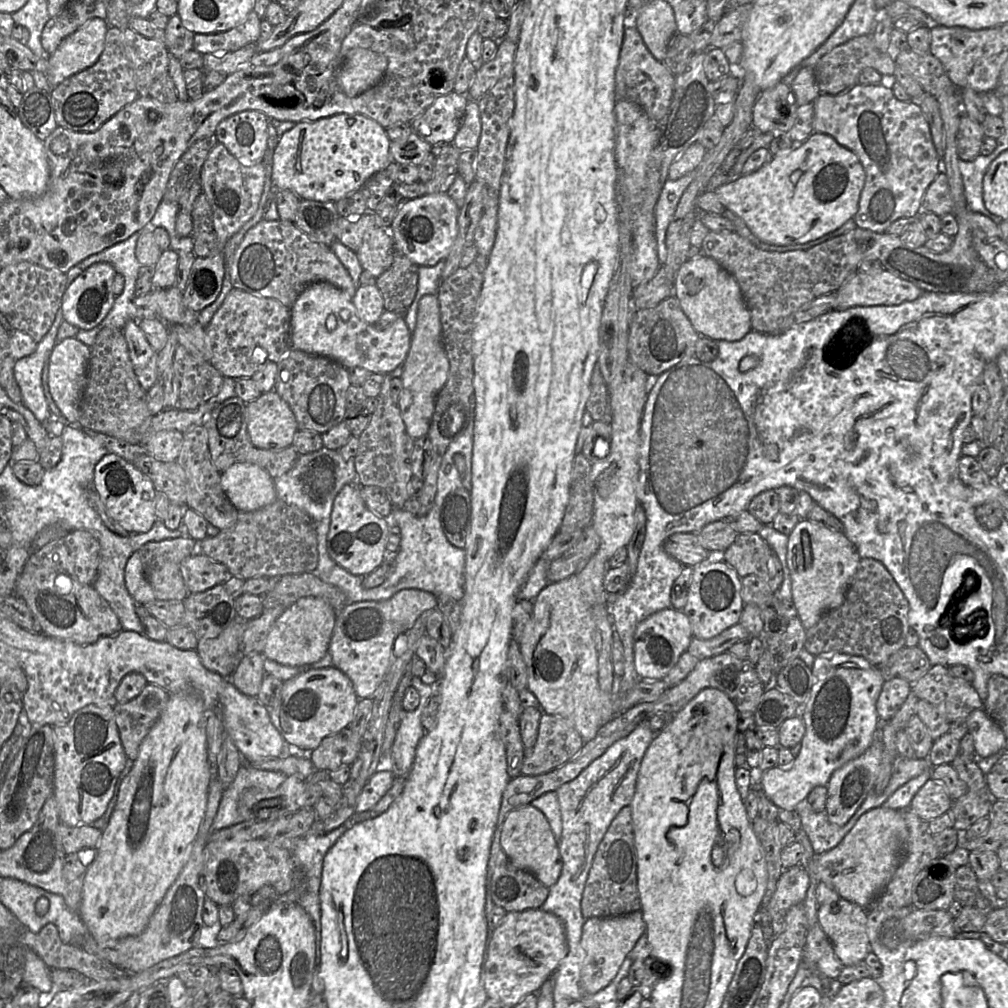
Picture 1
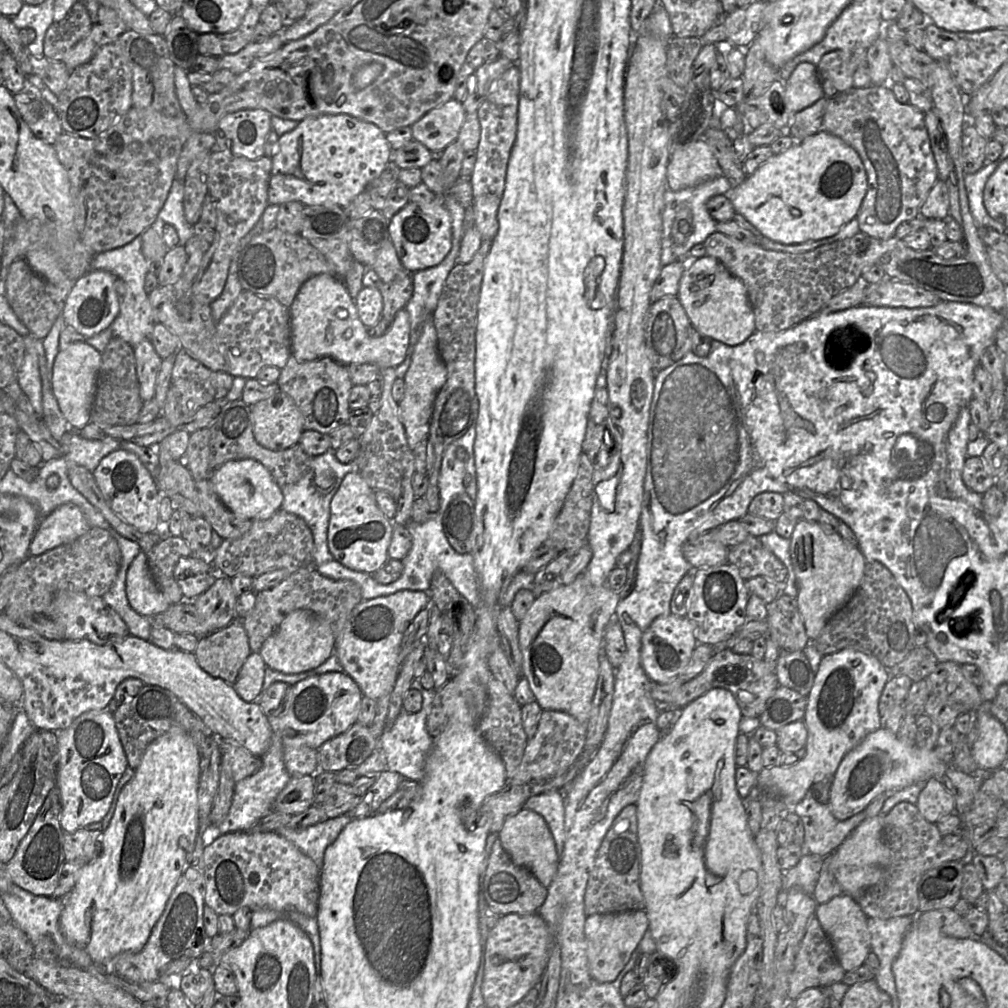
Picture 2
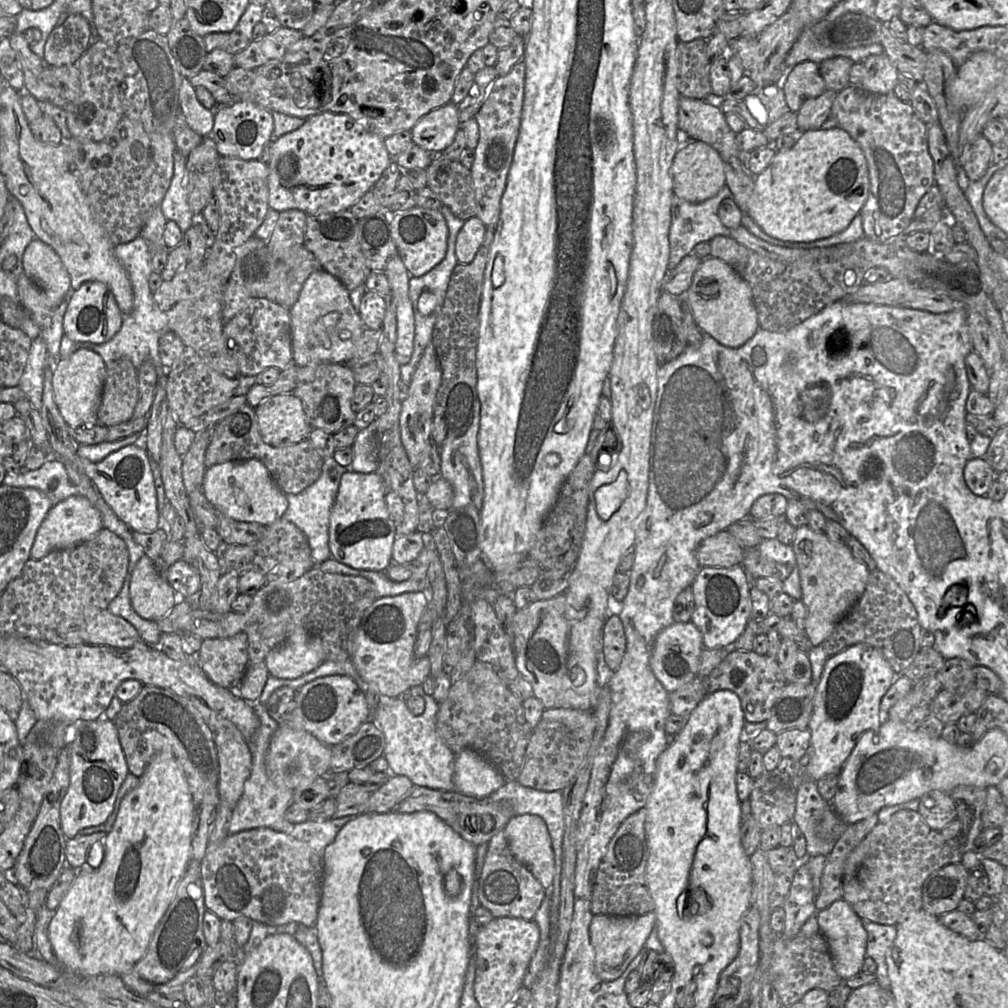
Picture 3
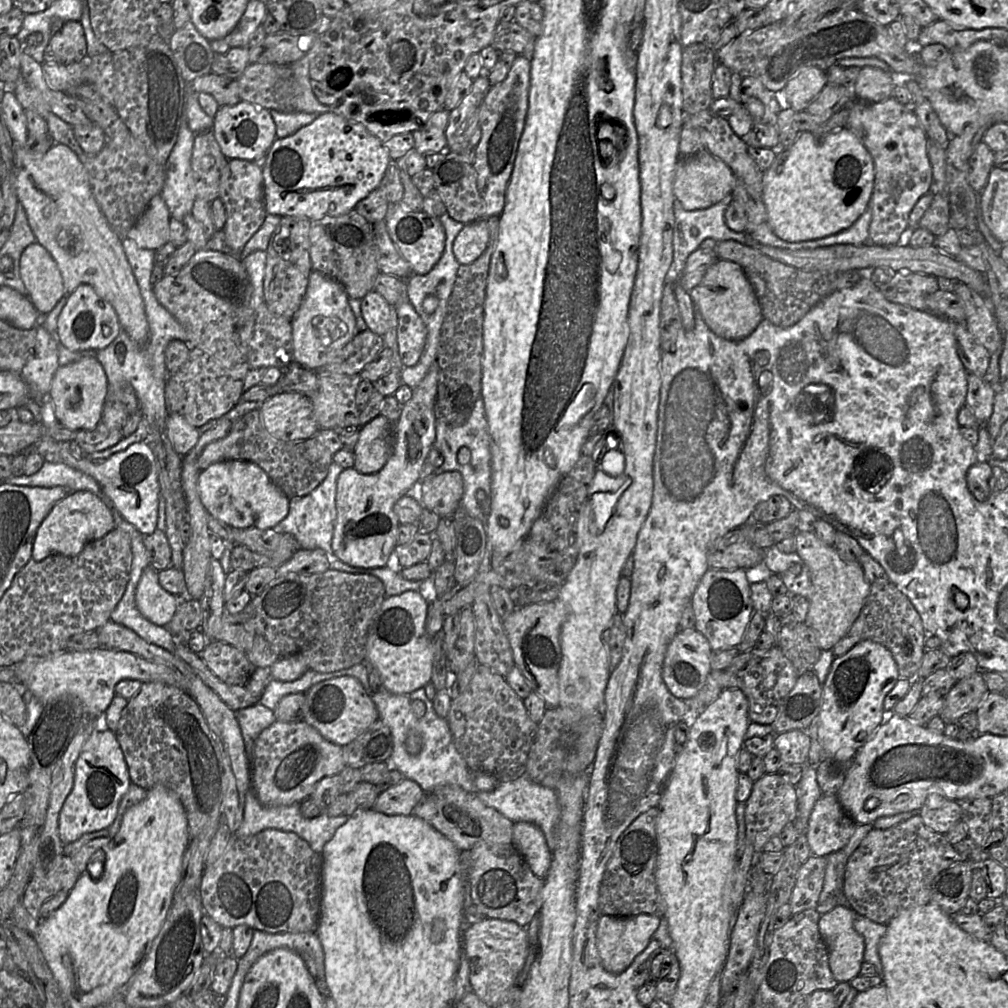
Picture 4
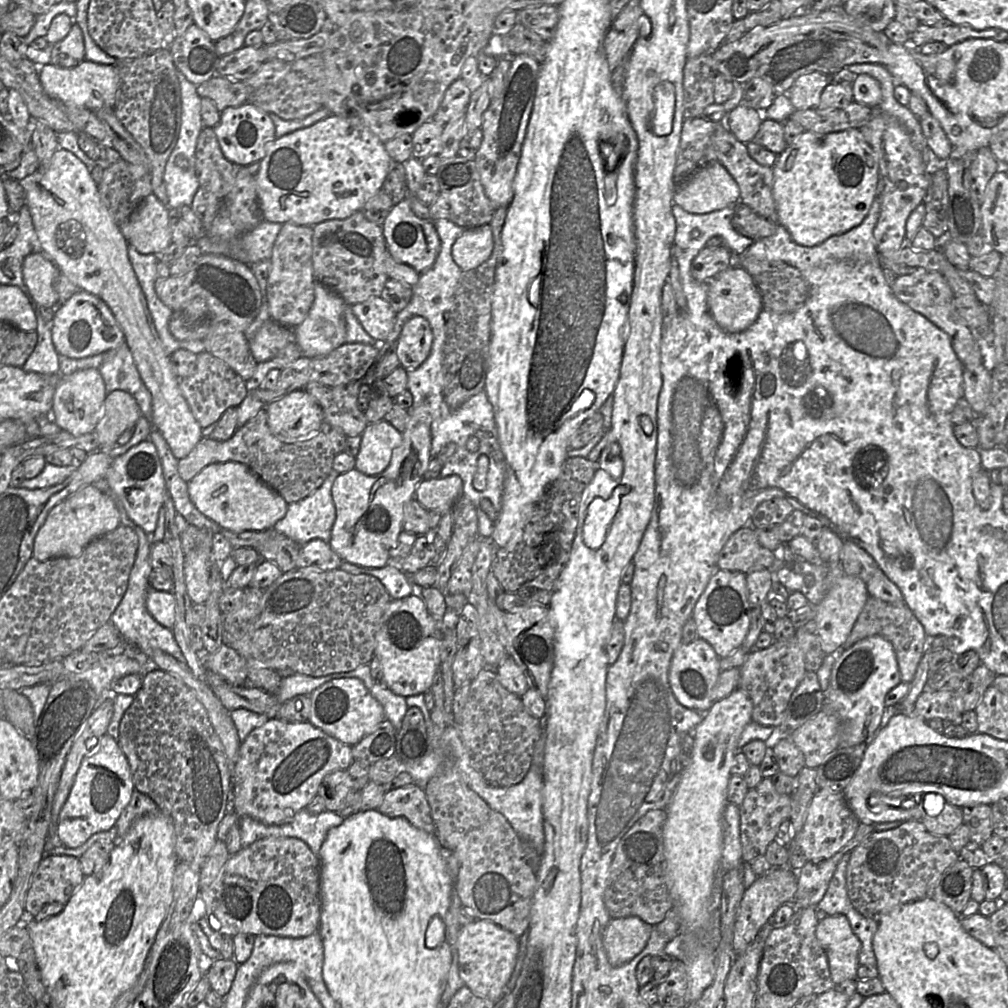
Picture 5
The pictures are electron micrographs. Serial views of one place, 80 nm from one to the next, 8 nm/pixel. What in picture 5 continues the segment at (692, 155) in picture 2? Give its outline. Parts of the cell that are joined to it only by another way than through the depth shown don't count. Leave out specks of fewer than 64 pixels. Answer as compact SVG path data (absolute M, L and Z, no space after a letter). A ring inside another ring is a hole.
M718 161L708 163L675 185L673 204L688 213L706 214L740 201L740 190Z

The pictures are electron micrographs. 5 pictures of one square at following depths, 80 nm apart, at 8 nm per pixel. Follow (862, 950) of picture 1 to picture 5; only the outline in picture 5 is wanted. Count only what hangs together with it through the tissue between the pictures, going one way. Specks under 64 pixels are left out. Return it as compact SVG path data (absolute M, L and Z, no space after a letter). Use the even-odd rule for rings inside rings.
M841 914L822 916L815 935L826 953L832 981L838 985L848 979L858 980L861 942L852 931L847 917Z

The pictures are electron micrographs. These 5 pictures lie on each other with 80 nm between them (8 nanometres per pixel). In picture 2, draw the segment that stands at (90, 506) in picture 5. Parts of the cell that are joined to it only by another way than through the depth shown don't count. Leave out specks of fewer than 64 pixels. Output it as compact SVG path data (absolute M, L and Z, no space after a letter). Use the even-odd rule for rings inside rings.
M72 503L60 505L40 519L29 546L29 555L38 556L55 547L70 543L90 528L78 506Z

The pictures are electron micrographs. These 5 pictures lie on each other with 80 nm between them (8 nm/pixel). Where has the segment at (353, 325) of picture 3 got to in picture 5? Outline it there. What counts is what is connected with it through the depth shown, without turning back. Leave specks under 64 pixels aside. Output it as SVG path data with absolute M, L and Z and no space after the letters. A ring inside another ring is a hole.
M315 279L314 302L305 320L294 328L296 344L302 357L321 357L346 343L346 321L344 318L345 302L343 299Z

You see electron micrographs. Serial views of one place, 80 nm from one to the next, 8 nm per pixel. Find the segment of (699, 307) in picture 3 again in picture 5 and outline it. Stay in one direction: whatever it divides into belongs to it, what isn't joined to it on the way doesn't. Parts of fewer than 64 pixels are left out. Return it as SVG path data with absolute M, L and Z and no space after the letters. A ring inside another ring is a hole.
M730 266L707 282L707 302L712 318L728 333L739 333L748 329L763 309L760 294L752 277L739 266Z

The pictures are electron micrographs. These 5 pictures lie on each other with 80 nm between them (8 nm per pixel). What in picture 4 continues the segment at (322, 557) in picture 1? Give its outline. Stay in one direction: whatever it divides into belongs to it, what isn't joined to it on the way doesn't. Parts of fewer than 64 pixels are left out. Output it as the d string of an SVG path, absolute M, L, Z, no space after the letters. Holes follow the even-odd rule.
M333 461L326 478L313 491L305 496L290 499L288 515L274 529L280 533L291 534L302 549L322 549L332 556L332 538L337 517L337 480L343 470L343 467Z

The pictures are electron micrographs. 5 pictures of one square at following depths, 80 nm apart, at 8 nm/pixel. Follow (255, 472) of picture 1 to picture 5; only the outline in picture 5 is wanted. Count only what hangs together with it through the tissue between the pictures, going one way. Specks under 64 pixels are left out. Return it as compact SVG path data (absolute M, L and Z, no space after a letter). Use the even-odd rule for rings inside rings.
M227 461L206 466L188 482L189 498L204 516L232 531L263 531L281 520L288 503L240 462Z

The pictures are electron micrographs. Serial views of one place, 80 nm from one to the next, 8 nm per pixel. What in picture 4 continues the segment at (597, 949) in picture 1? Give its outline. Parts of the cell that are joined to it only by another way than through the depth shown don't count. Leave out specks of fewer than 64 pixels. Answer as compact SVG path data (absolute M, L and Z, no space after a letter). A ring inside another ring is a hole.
M649 914L623 918L602 915L597 925L596 941L603 968L611 974L624 972L653 939L660 921L661 917Z

